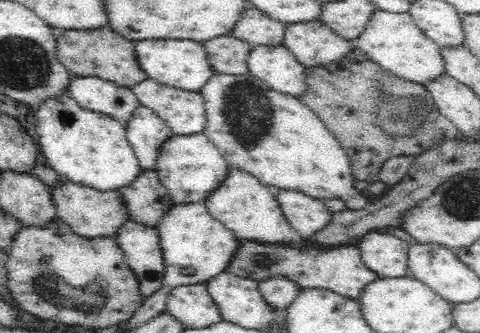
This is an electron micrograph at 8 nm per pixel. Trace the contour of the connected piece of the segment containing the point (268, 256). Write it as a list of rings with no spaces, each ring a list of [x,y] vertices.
[[[237,239],[236,252],[232,255],[232,259],[226,264],[226,270],[236,276],[254,280],[258,284],[272,277],[280,277],[296,283],[296,286],[300,289],[326,288],[332,292],[337,292],[342,296],[356,300],[359,298],[360,292],[366,284],[379,278],[361,259],[360,249],[348,245],[321,246],[311,241],[307,241],[305,244],[295,244],[293,240],[290,240],[290,242],[270,242],[270,244],[266,244],[265,242],[258,242],[257,240]]]

